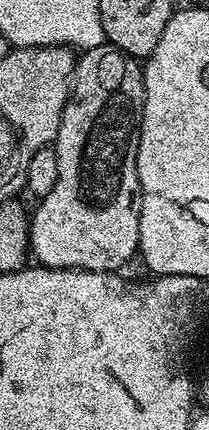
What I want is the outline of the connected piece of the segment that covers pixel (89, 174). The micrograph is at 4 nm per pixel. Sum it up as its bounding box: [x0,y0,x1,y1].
[29,45,145,272]

